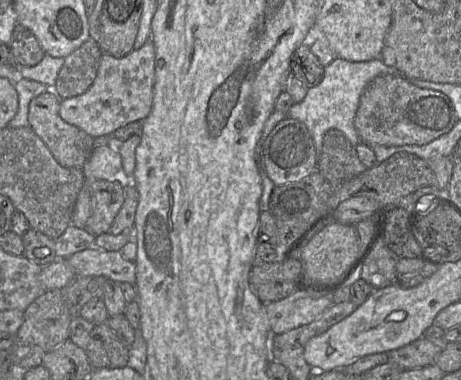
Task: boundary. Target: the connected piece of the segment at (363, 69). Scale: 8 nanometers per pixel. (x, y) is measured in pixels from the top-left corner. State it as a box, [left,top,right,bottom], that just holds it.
[287,57,402,170]

